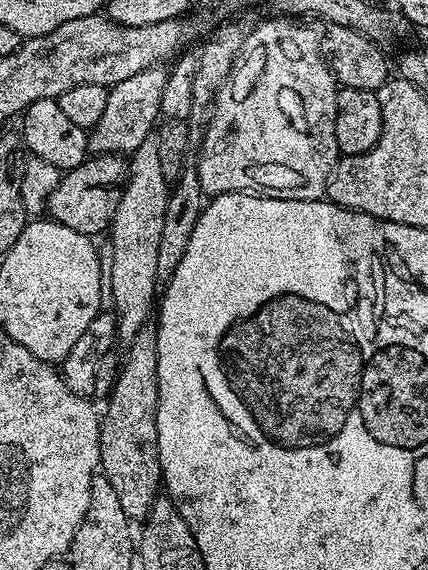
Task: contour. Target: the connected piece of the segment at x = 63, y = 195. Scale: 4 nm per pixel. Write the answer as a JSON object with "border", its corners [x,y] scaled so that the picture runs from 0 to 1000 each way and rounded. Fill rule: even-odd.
{"border":[[[215,272],[189,291],[154,296],[140,307],[133,333],[114,340],[107,377],[143,396],[161,396],[161,404],[180,404],[180,411],[222,418],[229,407],[248,409],[297,323],[297,291],[285,272]]]}

